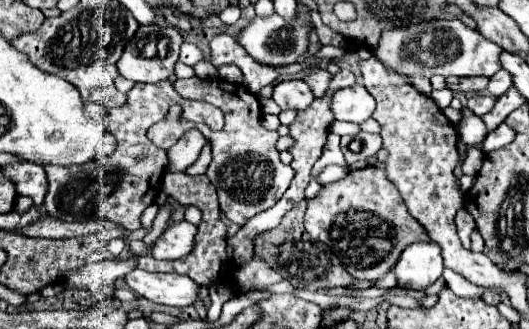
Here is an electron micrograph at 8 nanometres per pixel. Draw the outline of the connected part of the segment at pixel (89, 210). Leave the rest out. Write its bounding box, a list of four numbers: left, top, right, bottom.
[42,81,182,231]

